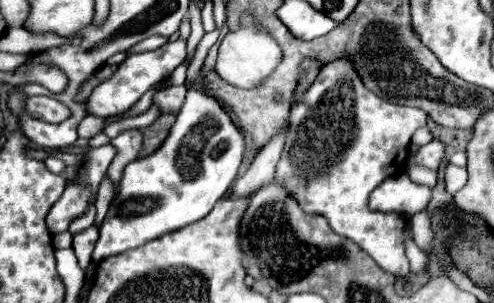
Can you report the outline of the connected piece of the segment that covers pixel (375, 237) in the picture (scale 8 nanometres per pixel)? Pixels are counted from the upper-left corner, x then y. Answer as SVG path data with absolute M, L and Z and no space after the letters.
M336 59L320 69L320 77L308 89L308 93L292 107L288 137L282 151L282 157L276 167L276 183L284 185L292 199L298 201L304 213L322 215L330 223L332 231L352 239L360 249L364 249L386 273L394 277L410 277L410 263L406 257L406 237L408 237L408 219L400 213L376 213L368 209L370 193L388 177L396 177L406 171L408 145L416 129L424 127L428 115L419 108L404 105L392 105L382 101L364 89L354 65L346 59Z

